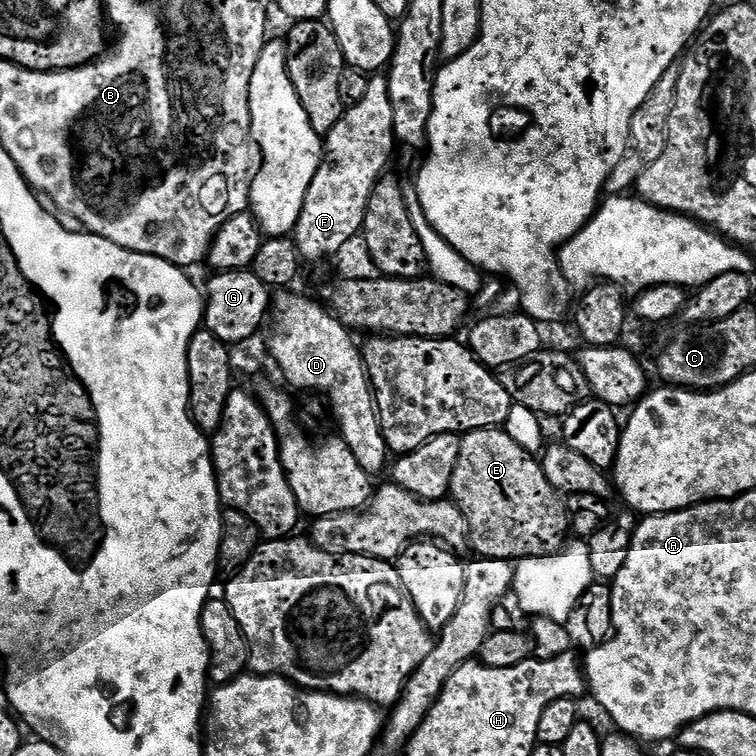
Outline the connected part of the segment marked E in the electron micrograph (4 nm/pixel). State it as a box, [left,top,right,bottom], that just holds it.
[450,427,570,562]

